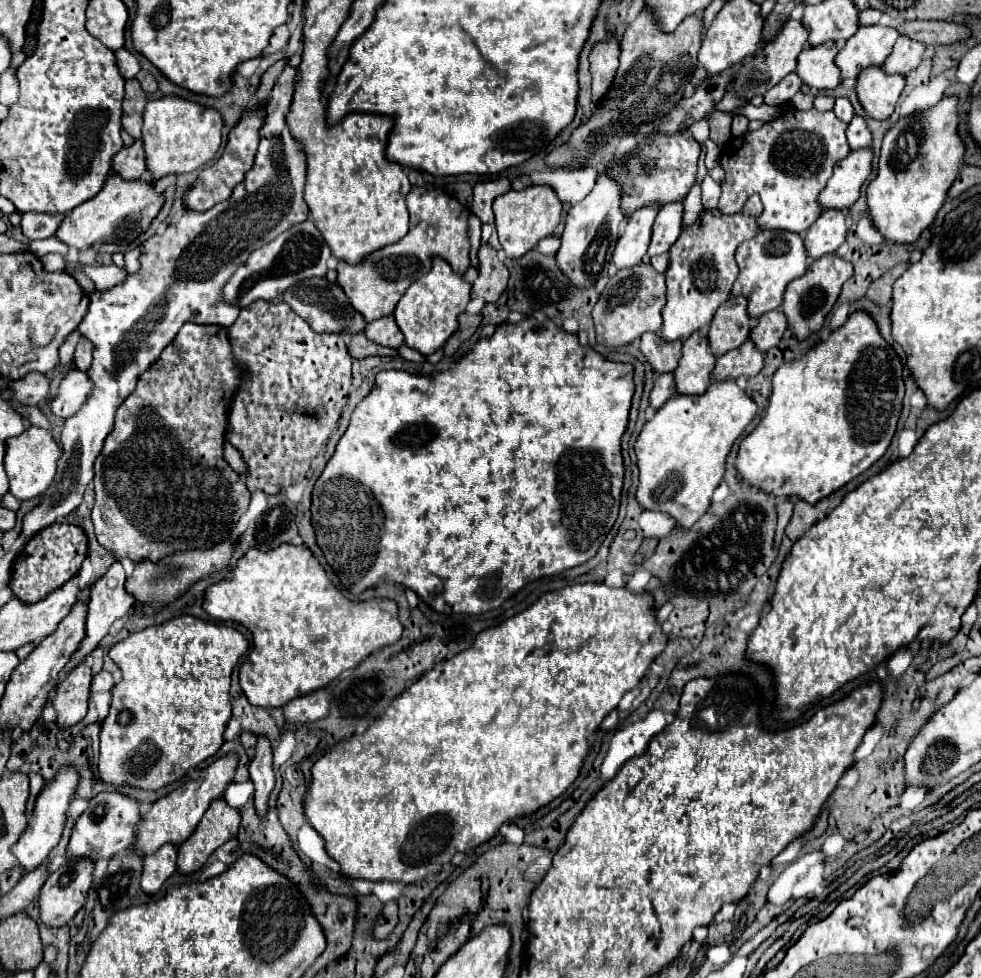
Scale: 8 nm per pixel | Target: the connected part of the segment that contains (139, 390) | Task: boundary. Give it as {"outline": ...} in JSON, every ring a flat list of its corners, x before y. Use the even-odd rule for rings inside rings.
{"outline":[[184,323,176,339,162,351,160,359,140,375,134,393,118,407,114,429,106,437,104,449,94,465,96,503,92,509,92,523,98,543,116,559,128,557,134,563,160,561,178,551,210,549,230,537,250,503,250,491,244,477,240,477,224,459,228,409,238,389,238,379,242,377,246,377,246,373,232,355,228,329,198,323],[140,443,144,443,146,453,150,453,148,445,160,445,162,455,152,455,152,469,156,471,146,471,146,465,140,469],[186,461,192,465,190,471,184,469]]}

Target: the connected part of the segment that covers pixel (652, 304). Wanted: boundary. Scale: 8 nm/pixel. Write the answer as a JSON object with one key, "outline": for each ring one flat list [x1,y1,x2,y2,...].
{"outline":[[640,263,630,269,622,269,610,277,598,303,592,309,596,341,606,347,622,347,638,339,642,333,660,333,662,307,666,305,666,283,664,275,652,265]]}

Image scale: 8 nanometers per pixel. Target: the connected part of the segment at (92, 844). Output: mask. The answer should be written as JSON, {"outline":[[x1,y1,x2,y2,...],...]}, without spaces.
{"outline":[[98,793,96,797,90,799,88,809,76,819,68,847,66,847,66,857,68,859,90,859,90,861,100,861,100,859,110,859,112,855,126,851,136,835,140,821,140,803,120,795,120,793]]}

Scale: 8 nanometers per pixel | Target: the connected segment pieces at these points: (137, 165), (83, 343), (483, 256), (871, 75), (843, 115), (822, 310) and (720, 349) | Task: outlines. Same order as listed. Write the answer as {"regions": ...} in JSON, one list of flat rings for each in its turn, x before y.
{"regions":[[[136,141,132,147,120,149,112,159,112,173,120,175,122,179,134,181,142,179,146,173,146,161,142,157,142,141]],[[80,337,76,345,76,353,74,353,74,363,80,371,88,371,90,361,92,361,92,345,90,341,86,341,86,337]],[[490,245,480,247,480,273,472,285,472,297,482,297,486,303,496,303,506,289,508,269]],[[882,67,862,69,856,83,856,95,868,117,884,121,892,115,894,105,904,89,902,75,888,75]],[[838,97,832,111,836,113,836,117,838,117,840,121,846,121,846,123,850,123,852,117,854,117,854,109,852,109,852,105,850,105,850,101,848,101,846,97]],[[826,255,820,257,818,261,812,261,812,265,806,269,806,273,798,279,794,279,786,291,784,291,784,301,780,305,782,313,786,315,788,321,788,331,792,333,794,339,804,341,808,339,812,333,820,331,820,327,824,325,826,315,830,313,830,309,834,307,840,289,844,285,846,279,852,277,852,263,840,259,838,255]],[[732,297,716,311,710,331,708,343,714,357,722,357,724,353,740,347,750,333,750,317,746,313,746,299]]]}

